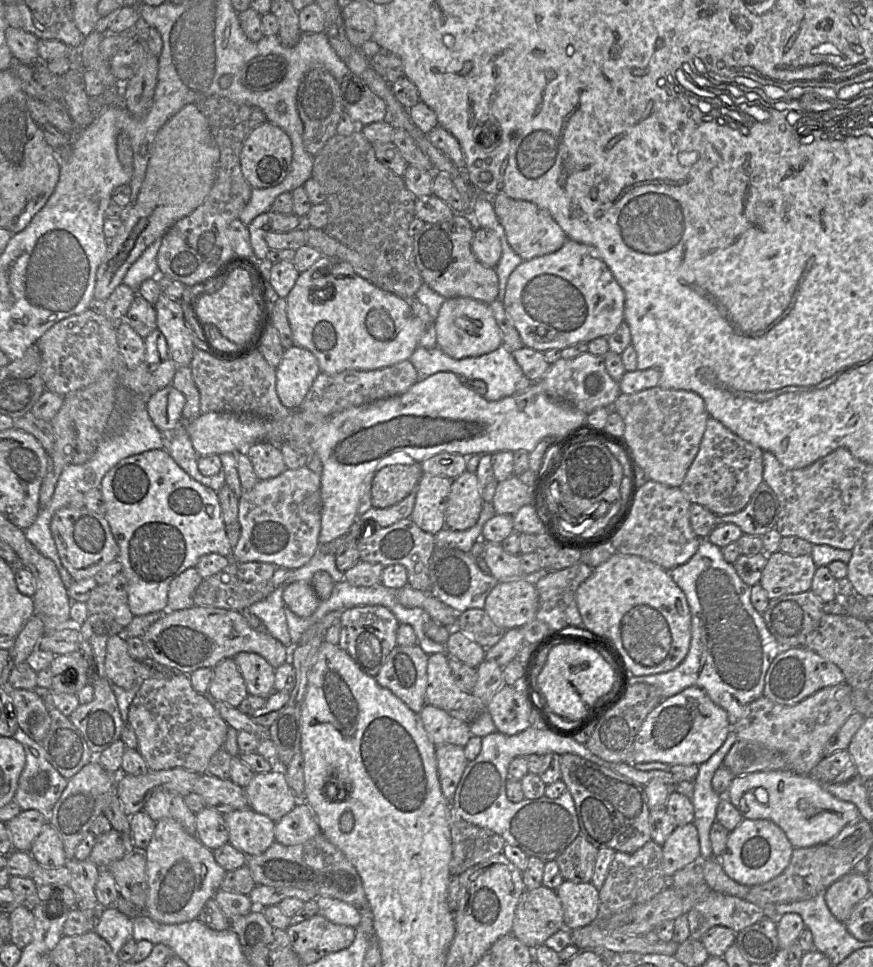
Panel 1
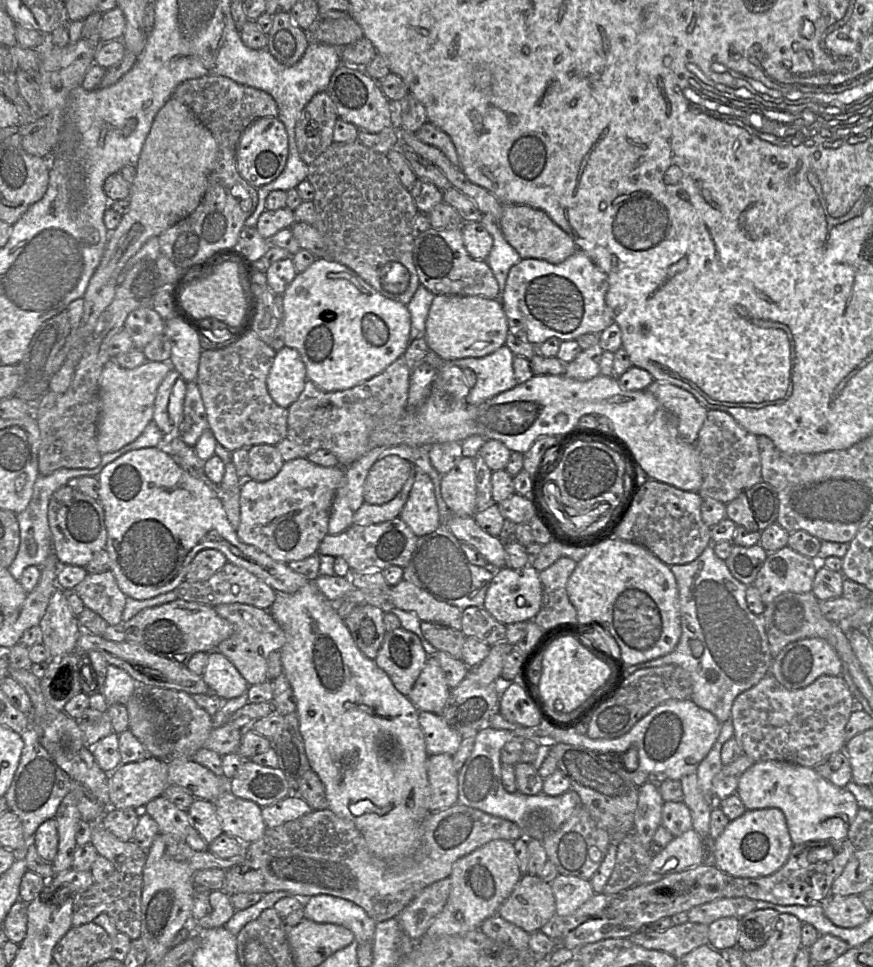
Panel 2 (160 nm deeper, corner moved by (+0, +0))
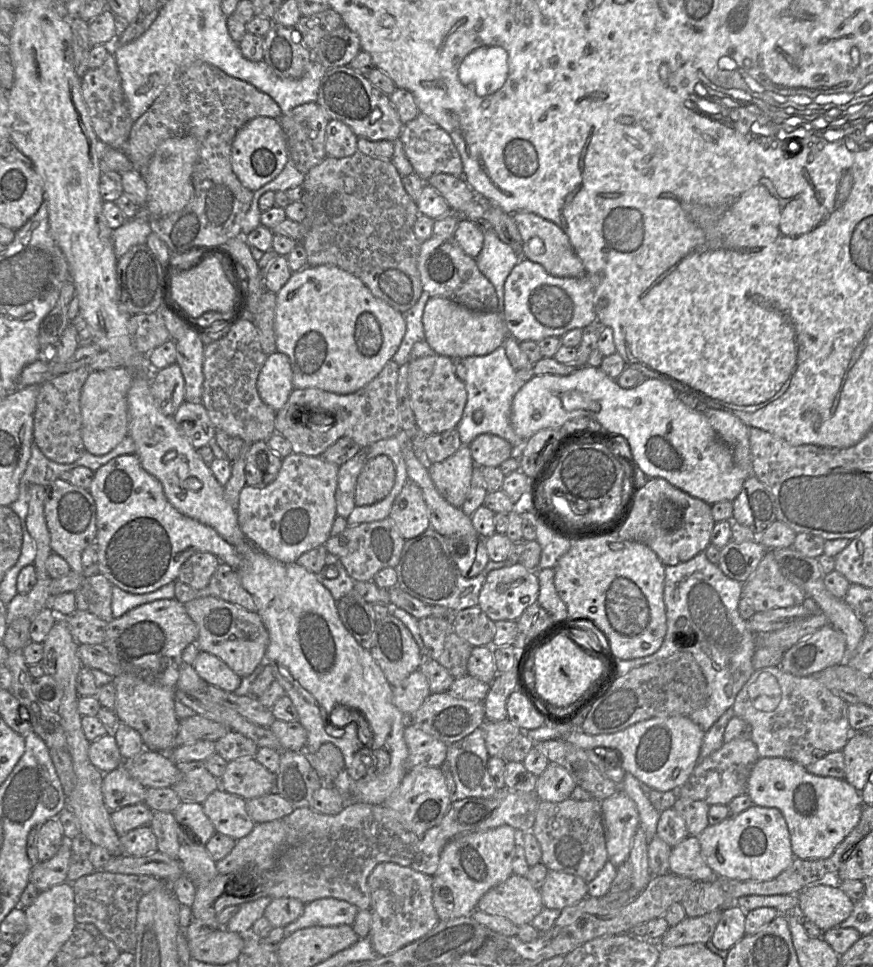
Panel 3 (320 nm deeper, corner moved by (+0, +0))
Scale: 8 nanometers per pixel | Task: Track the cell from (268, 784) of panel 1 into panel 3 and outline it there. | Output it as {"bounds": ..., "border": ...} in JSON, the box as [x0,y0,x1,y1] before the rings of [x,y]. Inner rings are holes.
{"bounds":[220,757,275,800],"border":[[[255,757],[239,758],[227,763],[220,785],[226,792],[249,800],[274,791],[275,777]]]}

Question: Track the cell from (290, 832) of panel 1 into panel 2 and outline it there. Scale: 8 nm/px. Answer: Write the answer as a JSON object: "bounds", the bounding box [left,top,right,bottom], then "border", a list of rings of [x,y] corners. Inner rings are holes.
{"bounds":[261,793,311,828],"border":[[[291,793],[284,799],[261,808],[262,817],[267,828],[277,827],[300,818],[311,811],[311,807],[297,793]]]}

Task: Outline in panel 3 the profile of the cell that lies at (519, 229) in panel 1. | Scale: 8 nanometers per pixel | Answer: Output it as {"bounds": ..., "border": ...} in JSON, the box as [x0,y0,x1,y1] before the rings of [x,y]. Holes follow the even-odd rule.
{"bounds":[513,212,585,277],"border":[[[516,212],[513,218],[522,238],[521,258],[539,263],[556,277],[583,277],[585,267],[574,251],[568,235],[554,222],[532,212]]]}

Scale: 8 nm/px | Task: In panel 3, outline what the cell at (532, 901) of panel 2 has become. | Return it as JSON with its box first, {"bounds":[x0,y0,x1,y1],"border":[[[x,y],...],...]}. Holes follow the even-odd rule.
{"bounds":[477,874,544,925],"border":[[[512,874],[507,880],[487,891],[479,900],[477,908],[490,915],[500,915],[515,925],[531,924],[544,908],[540,889],[535,888],[526,876]]]}

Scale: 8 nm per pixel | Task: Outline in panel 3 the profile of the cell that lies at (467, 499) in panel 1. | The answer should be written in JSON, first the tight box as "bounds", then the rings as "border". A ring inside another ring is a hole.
{"bounds":[429,445,474,508],"border":[[[463,445],[441,462],[430,463],[429,475],[440,495],[452,506],[460,508],[470,489],[474,461],[469,445]]]}

